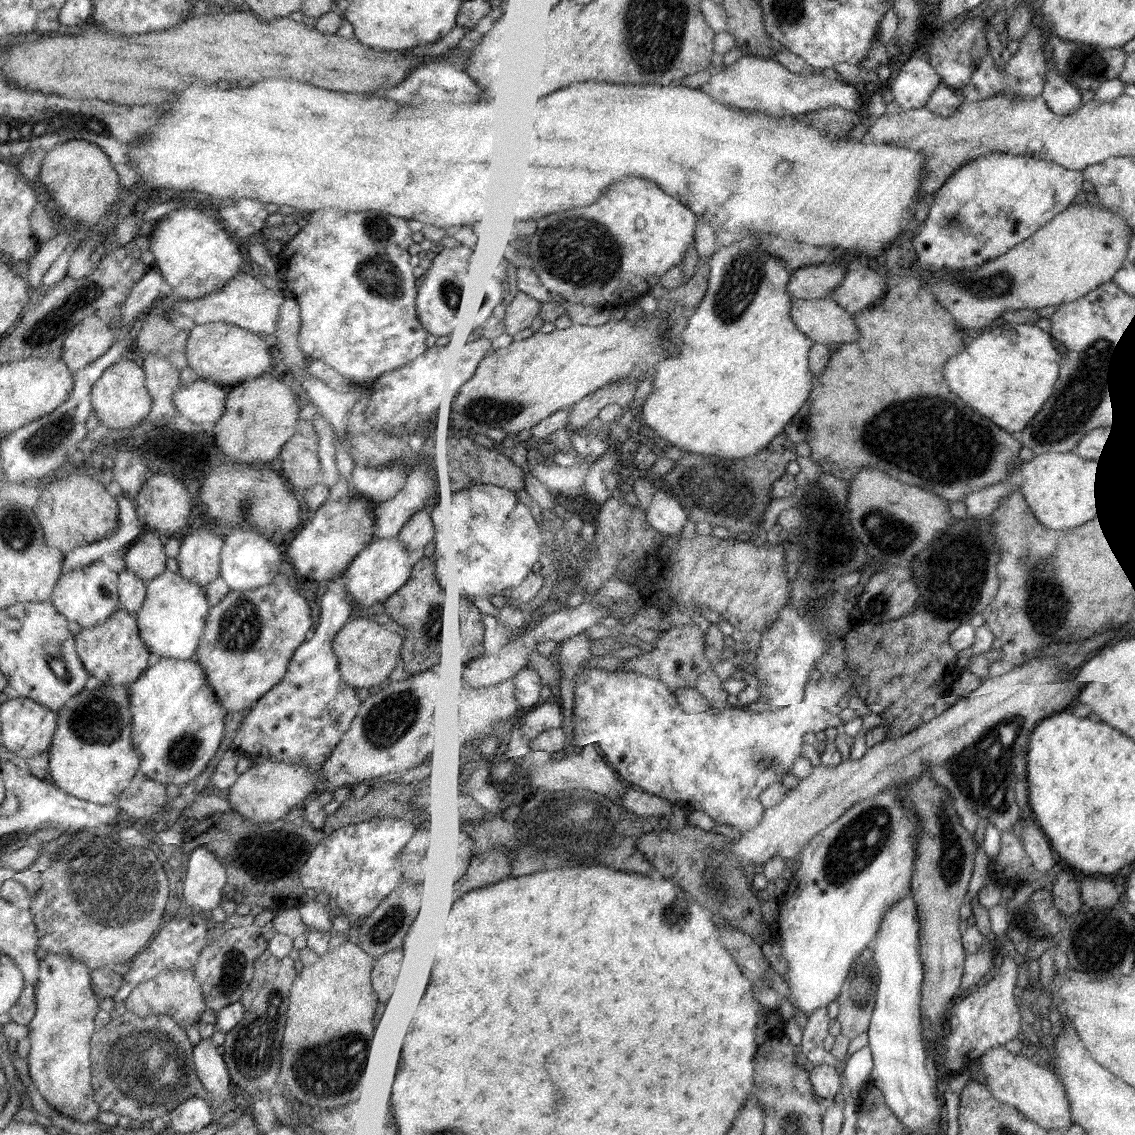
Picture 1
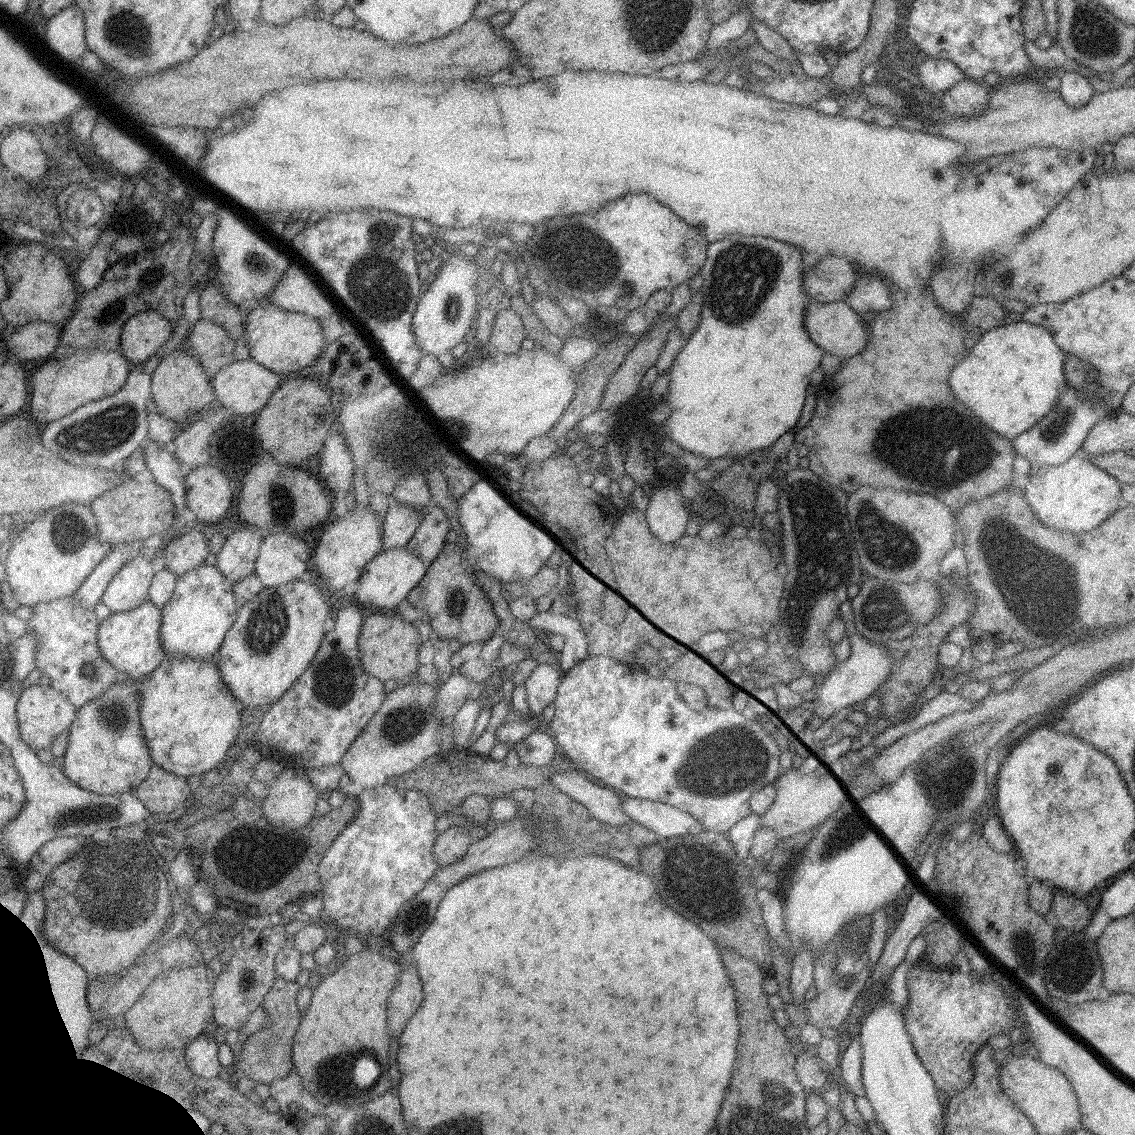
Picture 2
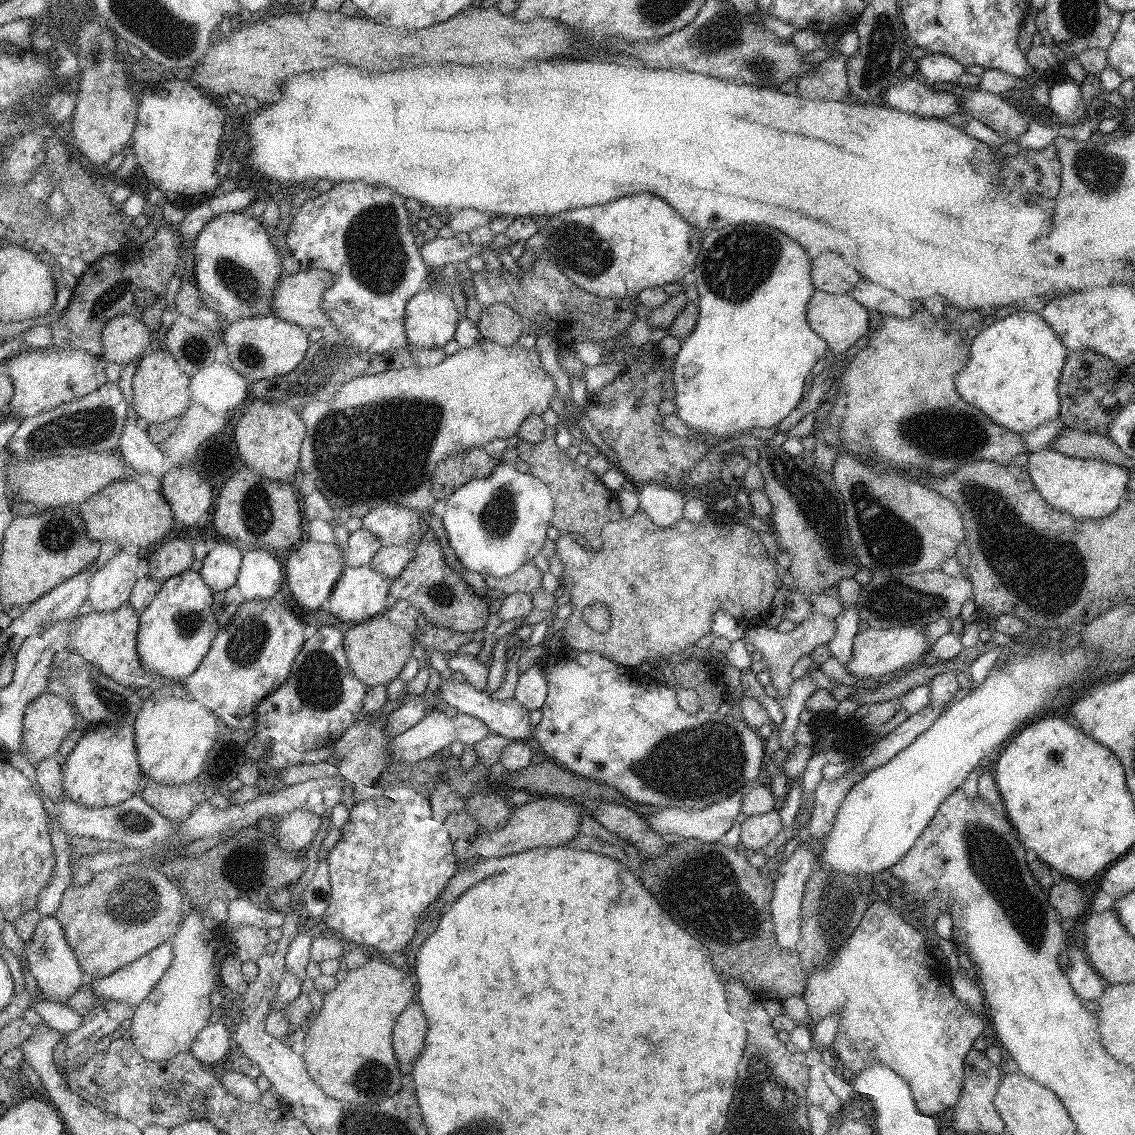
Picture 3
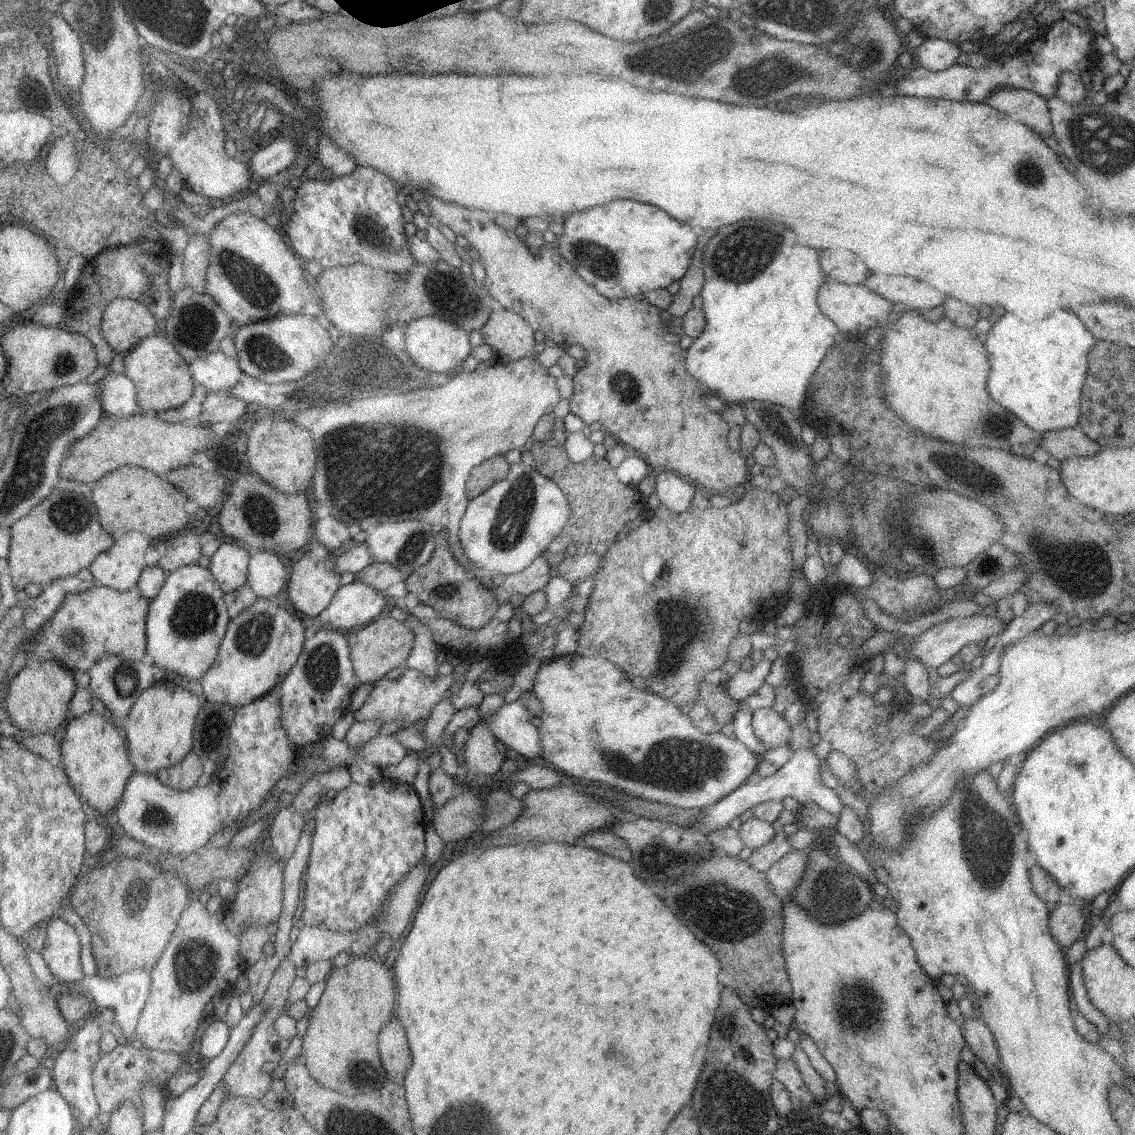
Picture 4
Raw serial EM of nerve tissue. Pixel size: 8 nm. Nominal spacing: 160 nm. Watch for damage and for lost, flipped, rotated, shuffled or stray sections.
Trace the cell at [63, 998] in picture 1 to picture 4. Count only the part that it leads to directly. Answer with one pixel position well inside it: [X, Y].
[63, 953]

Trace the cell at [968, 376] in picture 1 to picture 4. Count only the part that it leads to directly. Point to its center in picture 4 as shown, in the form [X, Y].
[1036, 373]

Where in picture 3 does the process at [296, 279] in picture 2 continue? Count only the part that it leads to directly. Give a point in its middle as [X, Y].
[299, 298]

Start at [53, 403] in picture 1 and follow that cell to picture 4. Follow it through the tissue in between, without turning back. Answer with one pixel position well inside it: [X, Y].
[44, 359]

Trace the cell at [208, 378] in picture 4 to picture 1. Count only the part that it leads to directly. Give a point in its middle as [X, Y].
[202, 401]

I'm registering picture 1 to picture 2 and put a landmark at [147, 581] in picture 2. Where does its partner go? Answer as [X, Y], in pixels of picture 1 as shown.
[107, 589]

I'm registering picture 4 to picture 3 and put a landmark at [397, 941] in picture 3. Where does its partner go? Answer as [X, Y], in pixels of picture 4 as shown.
[377, 932]

